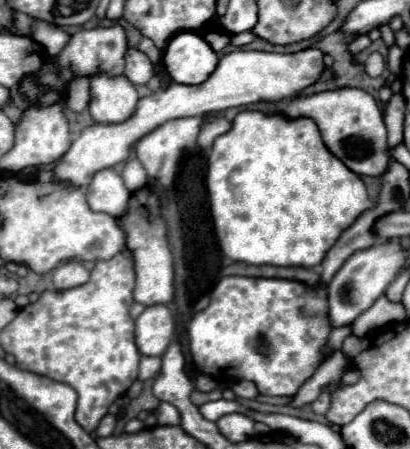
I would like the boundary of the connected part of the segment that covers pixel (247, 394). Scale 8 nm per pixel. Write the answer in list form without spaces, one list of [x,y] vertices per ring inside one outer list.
[[[239,380],[231,386],[231,390],[239,396],[239,398],[255,398],[257,396],[257,388],[253,382],[245,382],[245,380]]]

